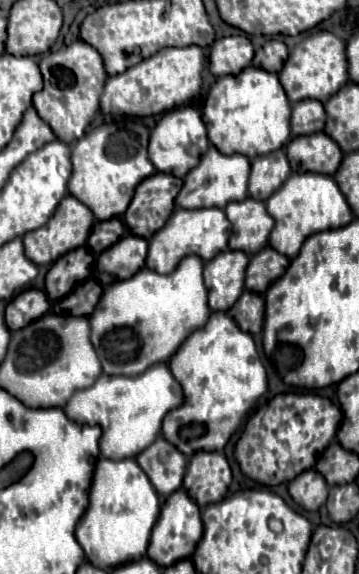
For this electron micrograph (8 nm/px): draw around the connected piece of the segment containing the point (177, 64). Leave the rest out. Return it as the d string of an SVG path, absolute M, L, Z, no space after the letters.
M192 44L184 48L162 48L154 56L128 68L122 74L108 76L104 94L100 100L106 114L130 114L130 116L154 116L176 106L188 104L202 86L204 48Z

